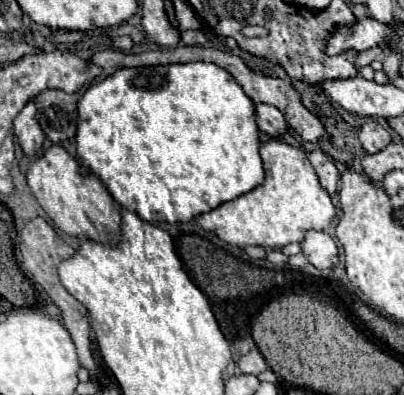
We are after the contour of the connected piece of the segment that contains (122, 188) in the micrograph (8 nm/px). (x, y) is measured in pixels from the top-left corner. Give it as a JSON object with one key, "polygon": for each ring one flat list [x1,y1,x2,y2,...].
{"polygon":[[191,62,191,64,167,64,167,66,149,66,149,68,121,68,115,74,107,76,103,82,91,84,87,92,79,98,77,102,77,156,79,156,79,172,83,176,97,176,107,192,113,196,113,200,129,210,137,212,139,218,151,222,151,224,175,224,175,222,189,222,205,212,211,212,223,202,235,200,241,194,251,192,257,188,263,178,263,164,259,156,259,130,255,124,255,110,253,110,253,100,245,96,241,86,233,80,233,76,207,62]]}

